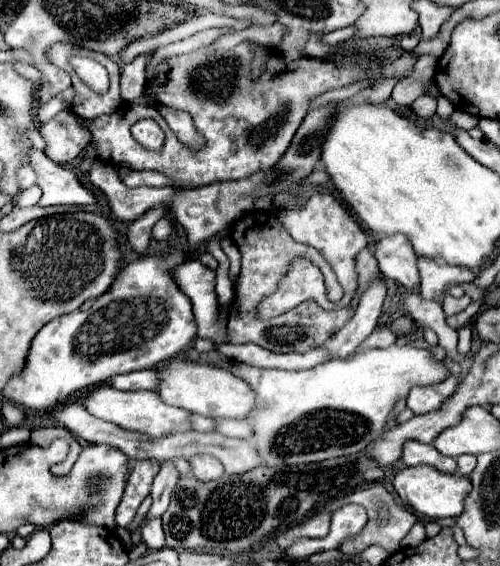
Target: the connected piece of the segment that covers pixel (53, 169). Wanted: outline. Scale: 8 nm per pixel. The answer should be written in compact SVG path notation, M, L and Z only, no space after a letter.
M30 146L26 148L28 164L36 172L36 184L42 188L40 206L56 206L56 204L74 204L86 206L94 204L96 198L88 192L76 178L76 174L68 168L54 164L42 150Z

